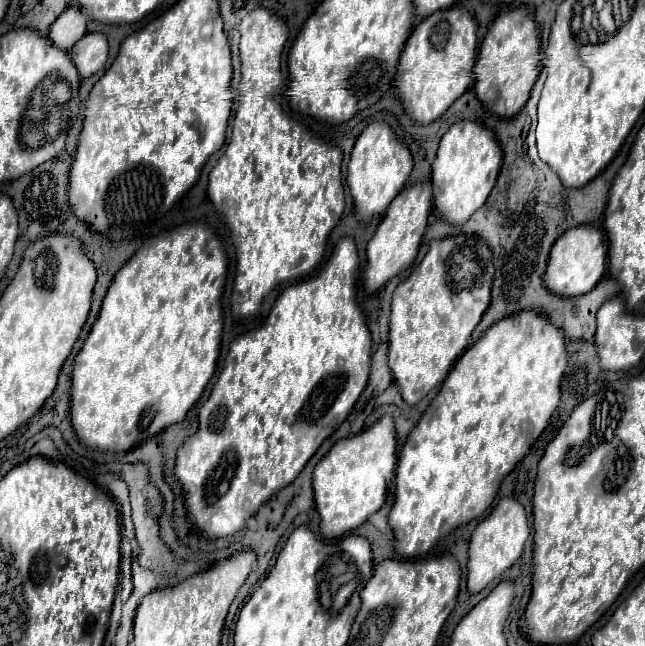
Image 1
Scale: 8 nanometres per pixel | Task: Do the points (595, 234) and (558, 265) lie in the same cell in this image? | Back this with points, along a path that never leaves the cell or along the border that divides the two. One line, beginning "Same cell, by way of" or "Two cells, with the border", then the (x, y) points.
Same cell, by way of (575, 248)

